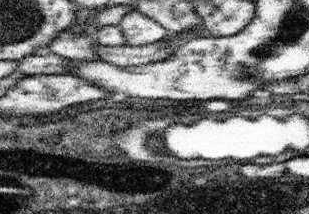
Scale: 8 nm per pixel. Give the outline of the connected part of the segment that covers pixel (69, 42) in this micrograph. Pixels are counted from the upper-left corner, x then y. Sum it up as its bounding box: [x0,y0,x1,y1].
[48,29,101,61]

